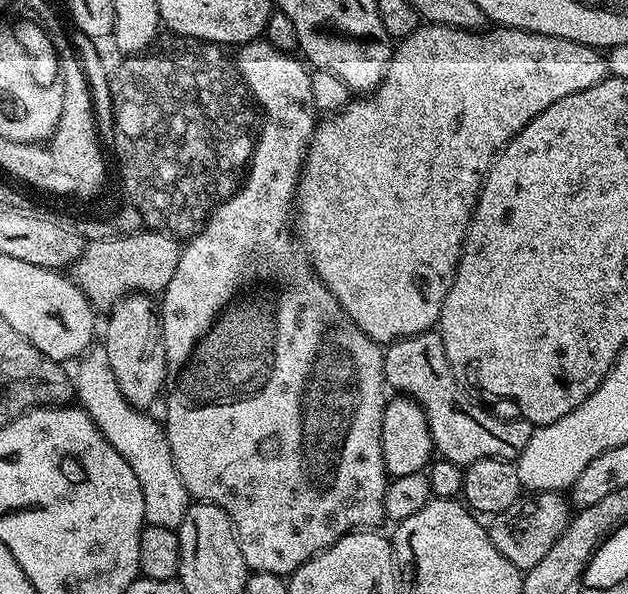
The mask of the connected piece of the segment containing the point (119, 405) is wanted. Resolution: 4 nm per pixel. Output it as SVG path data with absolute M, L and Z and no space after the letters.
M96 346L87 354L79 357L80 364L74 370L75 399L84 413L96 423L96 429L130 462L130 470L134 470L134 478L138 478L138 486L142 486L142 502L144 503L145 521L154 526L166 526L179 529L190 503L190 497L182 478L178 478L176 463L170 450L168 433L147 411L130 406L118 390L118 378L114 378L114 370L110 370L110 362L106 358L103 347Z

